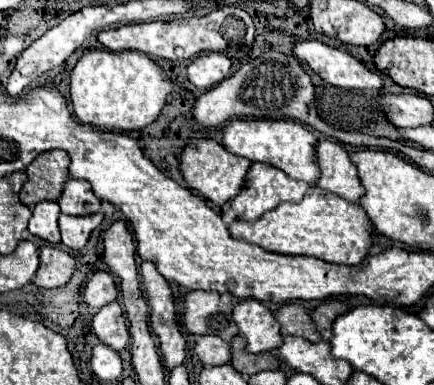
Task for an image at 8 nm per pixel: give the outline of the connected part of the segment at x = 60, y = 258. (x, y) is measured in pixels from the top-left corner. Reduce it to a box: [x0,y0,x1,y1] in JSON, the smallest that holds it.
[32,244,74,288]

